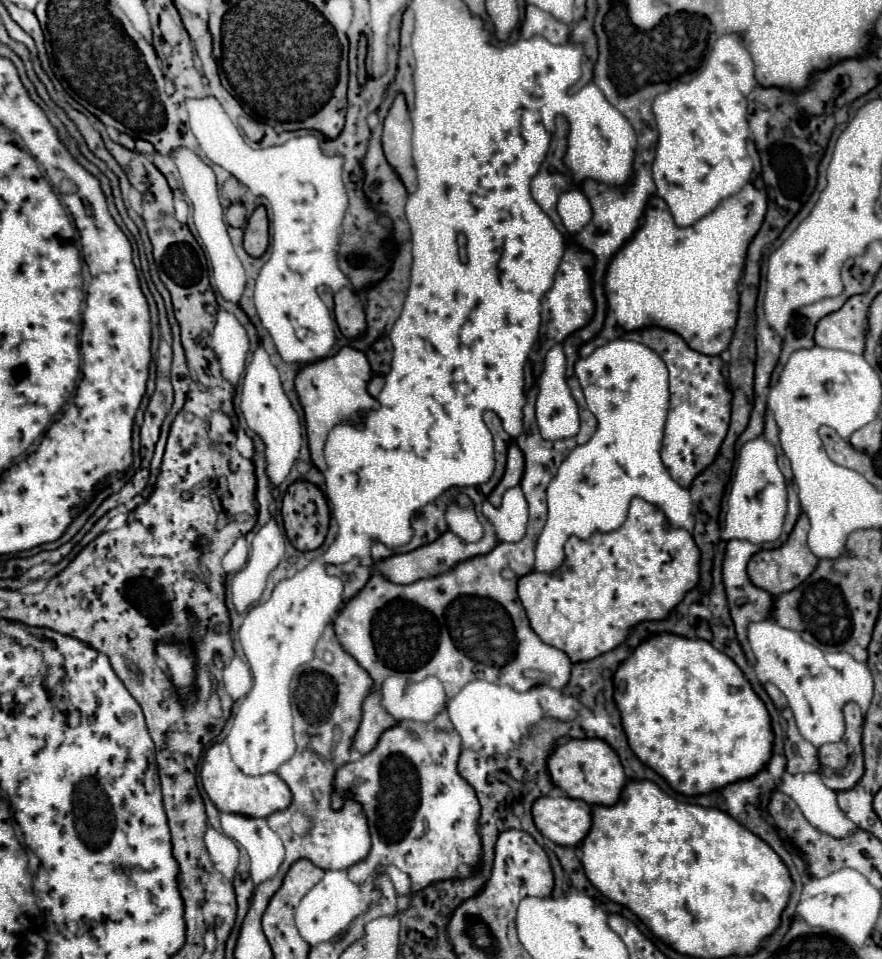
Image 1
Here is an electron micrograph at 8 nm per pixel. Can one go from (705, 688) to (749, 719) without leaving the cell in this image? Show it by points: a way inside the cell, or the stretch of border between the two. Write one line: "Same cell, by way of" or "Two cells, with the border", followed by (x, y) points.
Same cell, by way of (743, 716), (748, 722)

